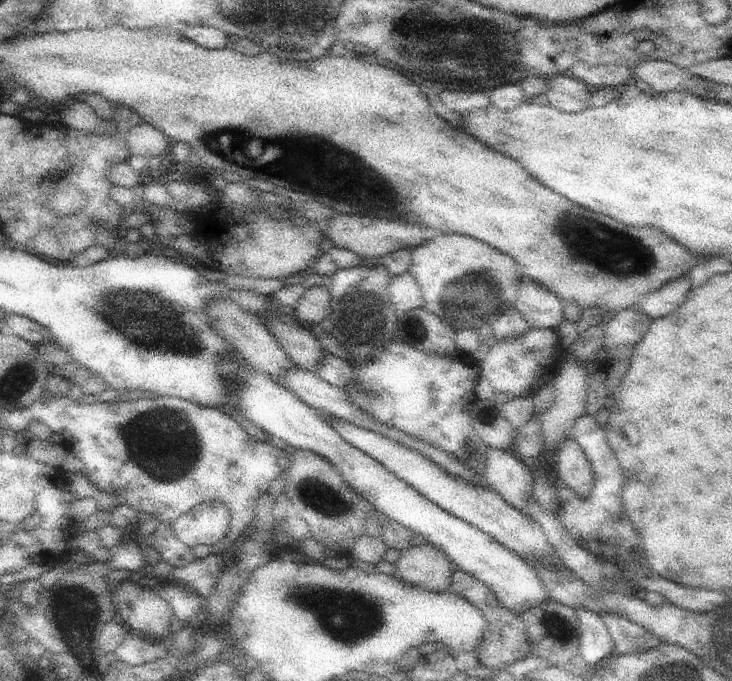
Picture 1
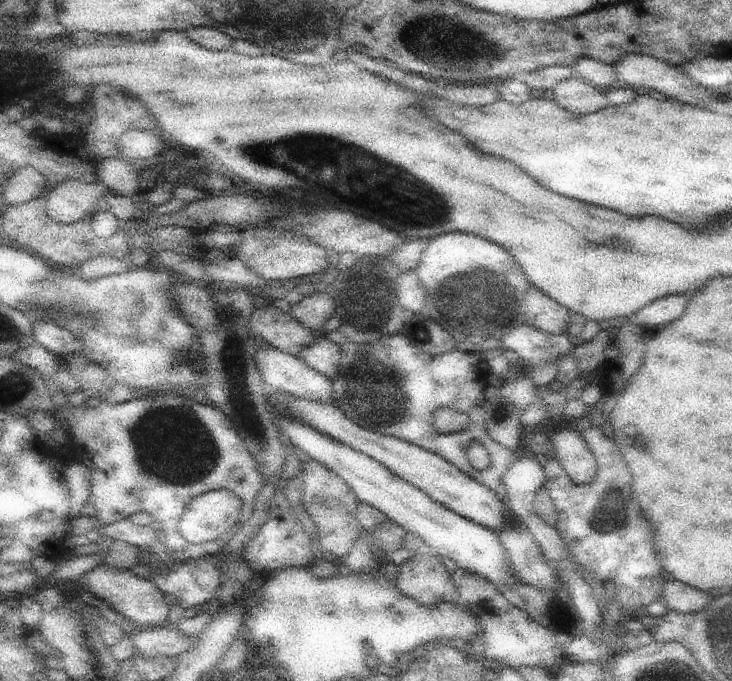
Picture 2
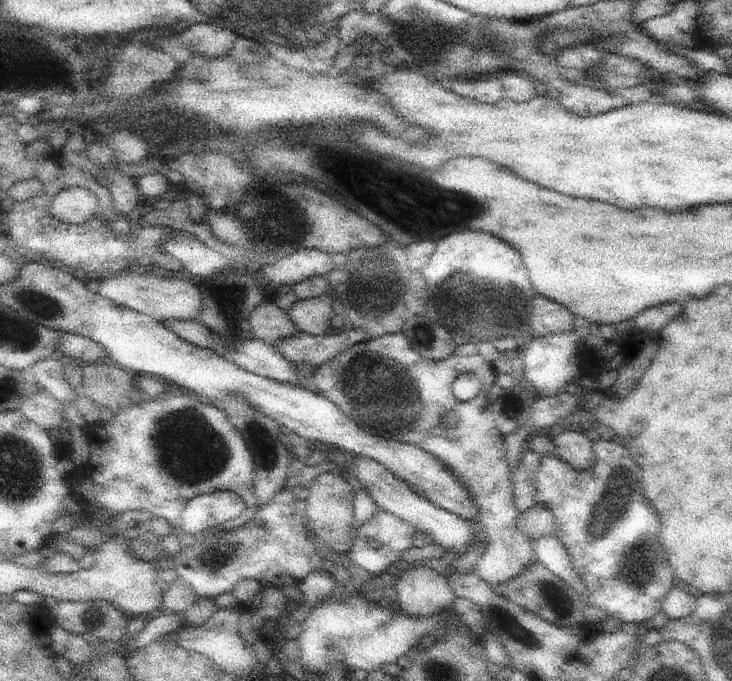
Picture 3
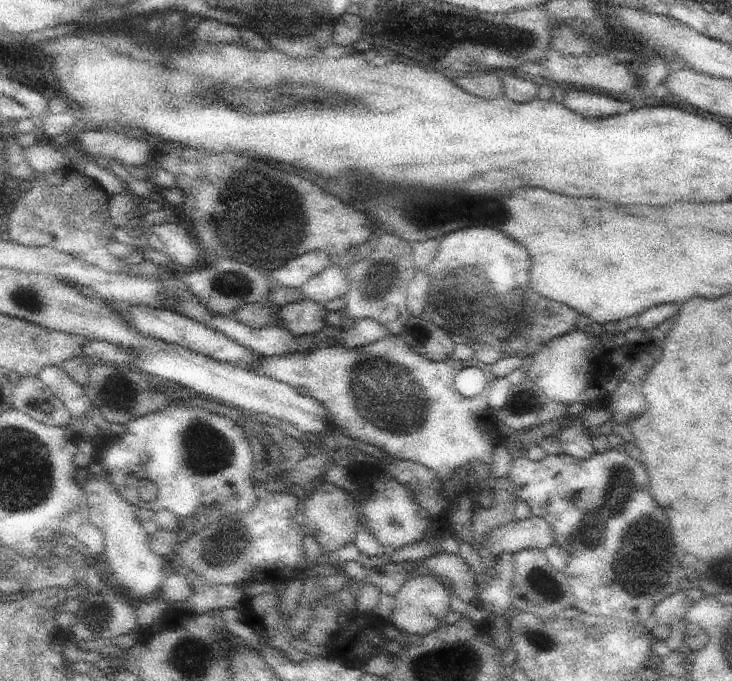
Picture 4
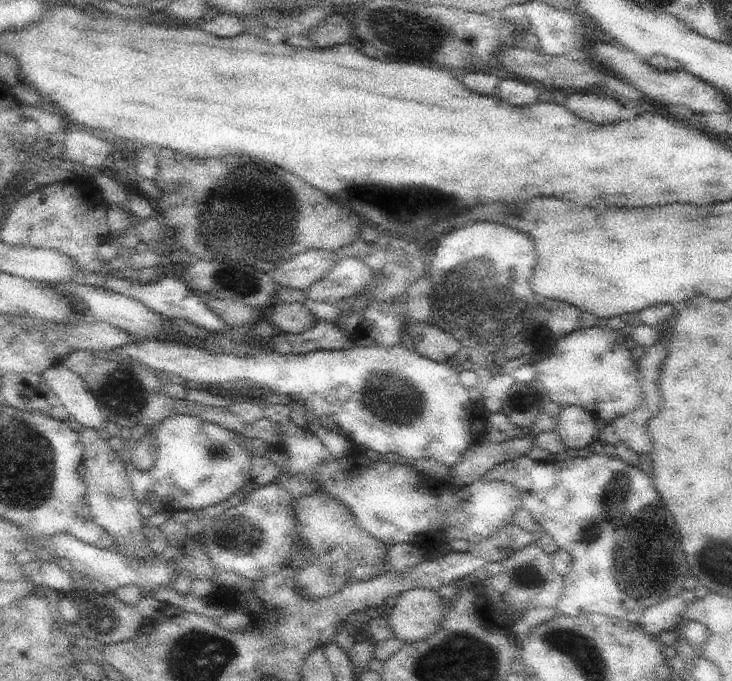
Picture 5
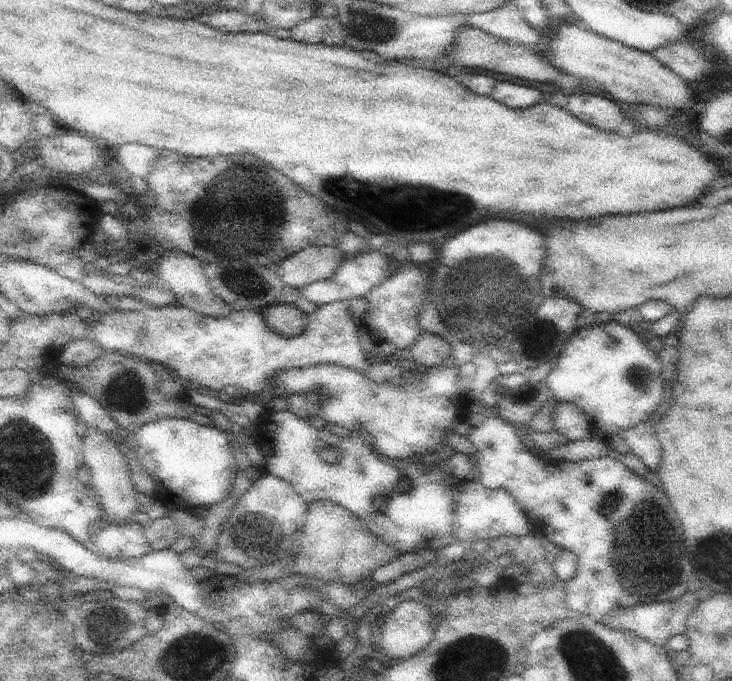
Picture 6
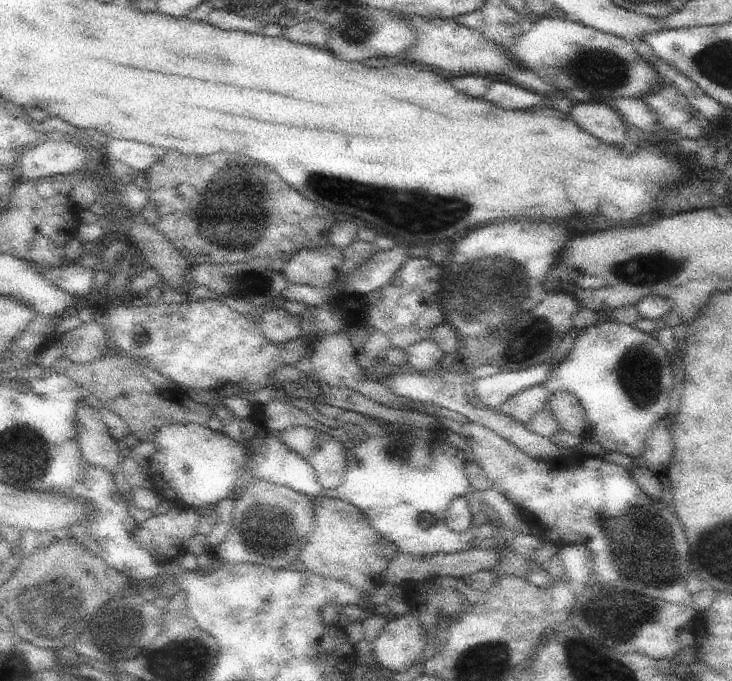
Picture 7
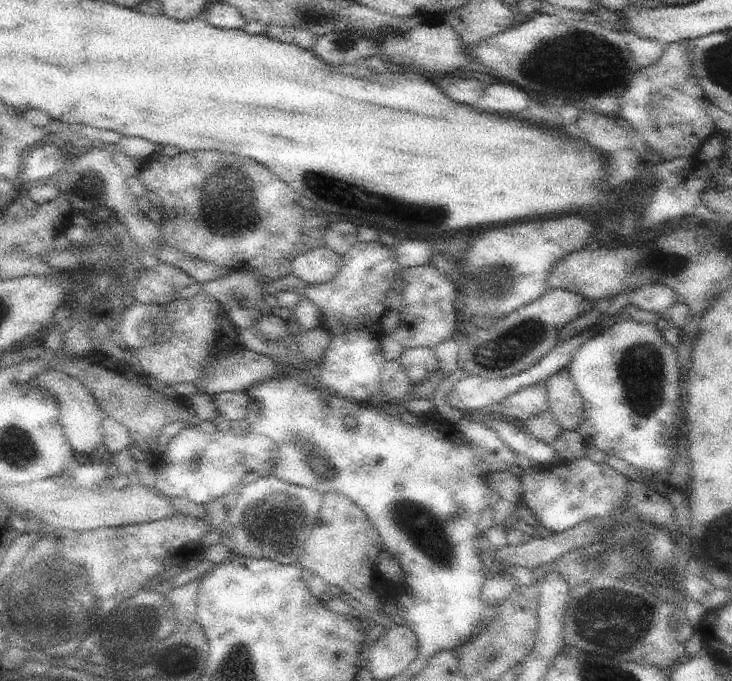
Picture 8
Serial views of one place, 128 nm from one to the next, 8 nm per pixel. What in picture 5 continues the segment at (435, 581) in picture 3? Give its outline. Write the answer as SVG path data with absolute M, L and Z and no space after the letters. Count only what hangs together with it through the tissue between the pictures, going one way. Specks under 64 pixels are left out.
M418 587L407 590L396 599L386 618L393 638L403 644L414 644L436 634L447 612L437 591Z

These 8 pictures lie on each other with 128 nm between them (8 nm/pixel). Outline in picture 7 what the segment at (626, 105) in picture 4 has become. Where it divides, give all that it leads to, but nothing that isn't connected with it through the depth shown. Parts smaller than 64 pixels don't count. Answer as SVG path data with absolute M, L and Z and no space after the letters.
M600 102L574 104L570 115L576 120L576 124L580 124L580 128L600 138L602 142L624 146L624 142L628 140L627 125L618 112L608 104Z

